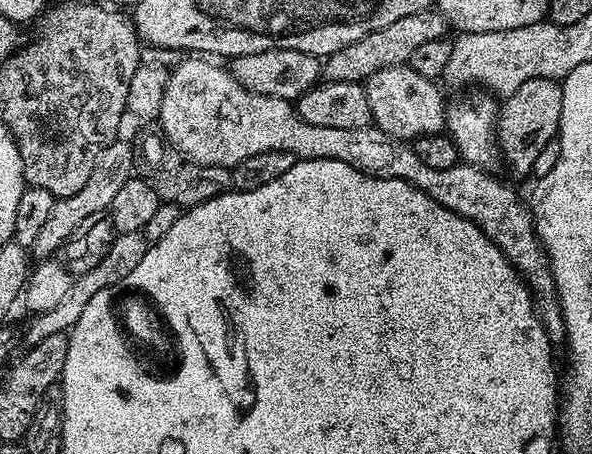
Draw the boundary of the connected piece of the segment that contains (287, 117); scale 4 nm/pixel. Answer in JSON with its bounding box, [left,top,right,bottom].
[157,55,566,343]

